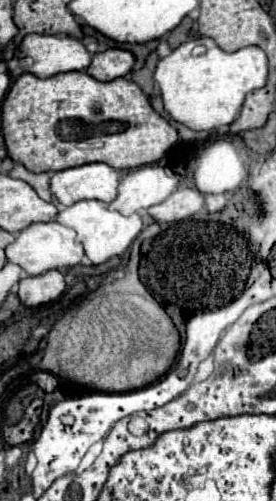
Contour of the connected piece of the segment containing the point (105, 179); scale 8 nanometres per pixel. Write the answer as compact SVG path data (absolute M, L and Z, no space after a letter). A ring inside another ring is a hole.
M91 162L59 170L51 176L53 196L69 206L79 200L113 202L117 196L119 172L103 162Z

